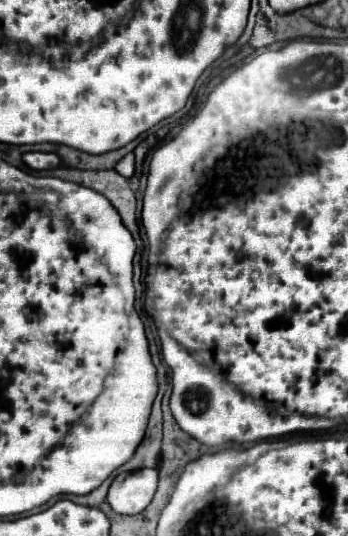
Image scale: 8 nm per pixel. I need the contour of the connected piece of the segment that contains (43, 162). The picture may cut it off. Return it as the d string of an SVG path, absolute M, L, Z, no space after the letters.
M24 153L22 155L24 163L34 169L34 171L44 171L44 169L54 169L60 165L60 157L54 153Z

